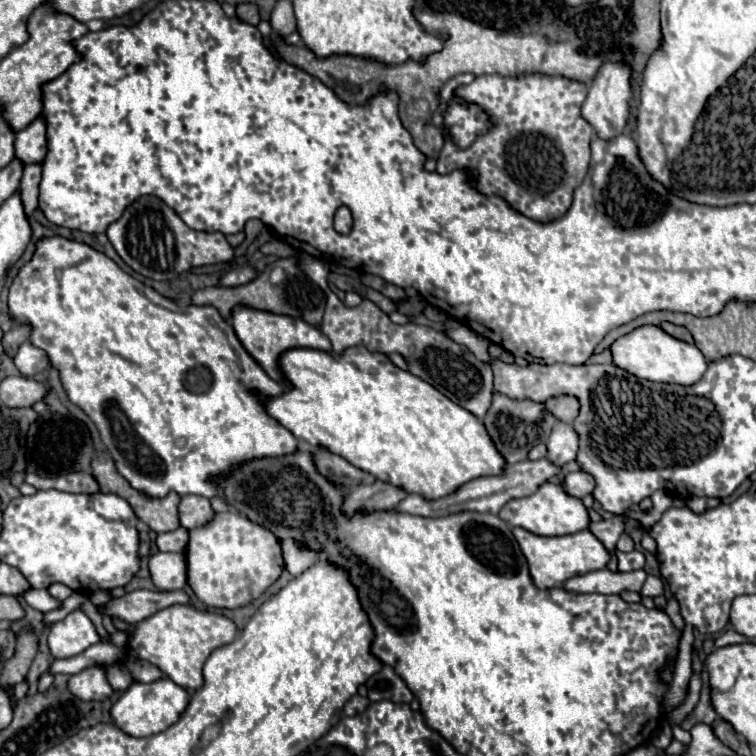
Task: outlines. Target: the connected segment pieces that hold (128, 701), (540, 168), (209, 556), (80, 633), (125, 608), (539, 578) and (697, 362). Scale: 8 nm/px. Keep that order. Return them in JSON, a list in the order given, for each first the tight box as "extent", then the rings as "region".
[{"extent":[112,676,190,738],"region":[[[162,676],[154,682],[148,682],[148,684],[132,682],[130,688],[112,706],[112,718],[114,718],[114,724],[120,730],[124,730],[126,734],[144,738],[144,736],[162,732],[164,728],[170,728],[180,718],[180,712],[184,712],[184,708],[188,706],[188,700],[190,700],[190,696],[188,696],[186,688],[178,686],[176,682],[172,682],[166,676]]]},{"extent":[436,74,592,222],"region":[[[520,74],[520,76],[478,76],[472,84],[456,88],[456,96],[480,104],[492,118],[494,126],[488,134],[480,136],[470,148],[460,150],[450,140],[446,140],[436,172],[448,174],[456,168],[470,166],[478,172],[478,192],[484,196],[500,196],[512,210],[536,222],[552,222],[568,212],[572,206],[572,194],[582,184],[588,164],[590,164],[590,140],[592,128],[582,118],[580,106],[586,100],[586,84],[578,80],[568,80],[562,76],[546,74]]]},{"extent":[186,514,284,608],"region":[[[216,514],[214,522],[206,528],[192,530],[186,560],[190,588],[204,604],[212,608],[246,606],[256,600],[284,568],[278,538],[264,526],[238,514]]]},{"extent":[48,610,100,658],"region":[[[74,610],[64,620],[54,622],[48,634],[48,646],[54,658],[78,656],[100,640],[96,626],[82,610]]]},{"extent":[102,590,190,624],"region":[[[134,590],[124,598],[110,600],[106,608],[102,608],[102,614],[116,616],[128,624],[136,624],[156,614],[158,610],[164,610],[174,604],[190,604],[190,596],[184,590],[174,590],[174,592]]]},{"extent":[512,528,610,588],"region":[[[514,528],[512,534],[518,540],[524,556],[528,560],[532,580],[538,588],[562,586],[568,578],[588,574],[594,570],[602,570],[610,560],[610,552],[590,530],[582,530],[576,534],[568,534],[568,536],[554,536],[554,538],[544,538],[544,536],[532,534],[524,528]]]},{"extent":[610,326,708,386],"region":[[[640,326],[634,332],[618,338],[610,350],[614,356],[614,364],[618,368],[622,368],[638,378],[652,380],[652,382],[692,386],[704,376],[704,372],[708,368],[706,358],[702,356],[702,352],[696,346],[690,346],[682,340],[668,336],[658,326]]]}]

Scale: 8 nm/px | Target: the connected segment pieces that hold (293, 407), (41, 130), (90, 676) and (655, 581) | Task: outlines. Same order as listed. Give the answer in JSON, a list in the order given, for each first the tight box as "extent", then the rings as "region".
[{"extent":[268,346,506,500],"region":[[[364,346],[348,348],[342,356],[312,348],[294,348],[282,354],[280,366],[294,388],[268,400],[268,414],[286,426],[298,440],[328,448],[360,470],[370,472],[376,480],[404,488],[408,494],[420,494],[426,500],[438,500],[474,478],[504,474],[506,460],[496,452],[496,444],[492,444],[484,424],[428,382],[398,370],[386,354],[368,352]]]},{"extent":[16,116,48,164],"region":[[[38,116],[32,124],[28,124],[24,130],[16,134],[16,158],[20,158],[24,164],[42,162],[48,152],[48,140],[46,140],[46,124],[44,116]]]},{"extent":[68,664,114,700],"region":[[[96,664],[90,668],[84,668],[82,672],[68,678],[68,690],[80,698],[80,700],[106,700],[114,694],[108,678],[106,678],[106,666]]]},{"extent":[640,576,664,598],"region":[[[648,576],[640,594],[650,596],[650,598],[656,598],[656,596],[664,594],[664,580],[658,578],[658,576]]]}]

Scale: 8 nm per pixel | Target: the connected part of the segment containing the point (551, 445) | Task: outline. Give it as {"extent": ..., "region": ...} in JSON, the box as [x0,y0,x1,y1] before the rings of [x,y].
{"extent":[548,422,578,464],"region":[[[556,422],[556,428],[552,428],[552,434],[548,438],[548,458],[554,464],[568,464],[576,458],[578,452],[578,436],[572,424]]]}

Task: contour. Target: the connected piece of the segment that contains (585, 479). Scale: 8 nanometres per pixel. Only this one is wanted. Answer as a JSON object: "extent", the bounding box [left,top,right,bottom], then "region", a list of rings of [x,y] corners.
{"extent":[564,472,594,498],"region":[[[572,472],[572,474],[566,474],[566,482],[564,482],[564,488],[568,494],[576,496],[576,498],[584,498],[586,494],[590,494],[594,490],[594,480],[592,476],[588,476],[588,472]]]}

